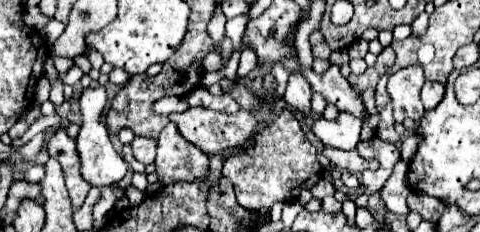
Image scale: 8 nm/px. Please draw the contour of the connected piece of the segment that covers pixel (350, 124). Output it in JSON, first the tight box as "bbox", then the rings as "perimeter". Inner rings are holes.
{"bbox":[310,112,362,150],"perimeter":[[[340,112],[334,120],[326,120],[322,116],[316,118],[310,130],[324,146],[352,150],[360,140],[360,126],[362,126],[360,118],[352,116],[350,112]]]}

